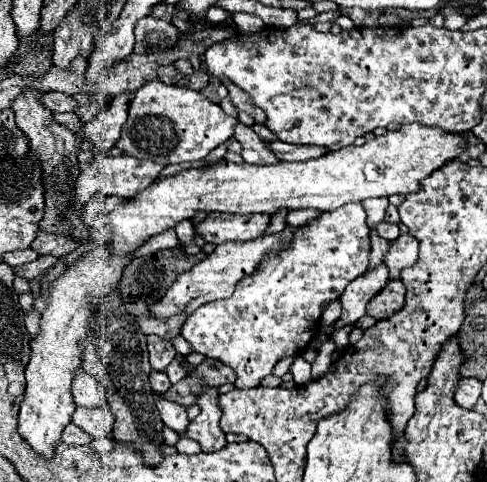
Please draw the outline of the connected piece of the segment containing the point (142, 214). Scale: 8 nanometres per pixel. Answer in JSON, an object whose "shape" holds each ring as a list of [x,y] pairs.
{"shape":[[[408,123],[402,129],[388,131],[380,137],[372,137],[362,147],[350,145],[348,149],[340,149],[338,153],[326,153],[318,159],[310,159],[304,163],[274,163],[274,165],[250,165],[250,163],[230,163],[218,161],[204,169],[186,169],[172,177],[160,179],[146,187],[144,191],[130,197],[124,205],[118,205],[114,211],[106,215],[98,215],[96,223],[90,227],[90,243],[98,245],[90,251],[82,253],[76,263],[68,265],[68,269],[54,281],[48,283],[48,305],[40,317],[40,333],[30,341],[30,363],[26,367],[26,393],[20,405],[18,433],[32,445],[34,451],[46,455],[48,459],[54,455],[54,443],[60,441],[64,427],[72,421],[72,413],[76,409],[70,393],[70,385],[78,369],[82,367],[82,339],[88,333],[90,317],[96,313],[100,301],[106,299],[120,283],[122,271],[132,261],[132,253],[146,245],[152,237],[174,229],[182,219],[192,219],[198,211],[204,213],[236,213],[236,215],[252,215],[264,213],[274,215],[280,209],[318,209],[318,211],[334,211],[350,201],[364,201],[370,197],[390,197],[390,195],[410,195],[420,189],[420,181],[432,175],[436,169],[446,165],[448,161],[460,159],[462,151],[468,147],[468,141],[462,133],[444,131],[440,127],[428,127],[422,123]]]}

